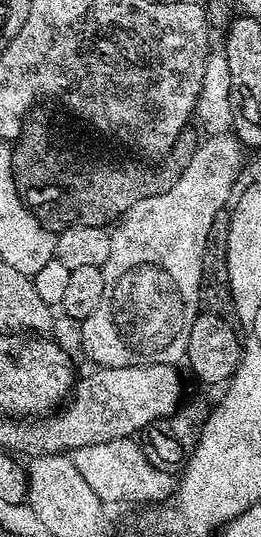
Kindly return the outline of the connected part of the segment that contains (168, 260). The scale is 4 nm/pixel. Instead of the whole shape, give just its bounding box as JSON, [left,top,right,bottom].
[81,134,243,367]

